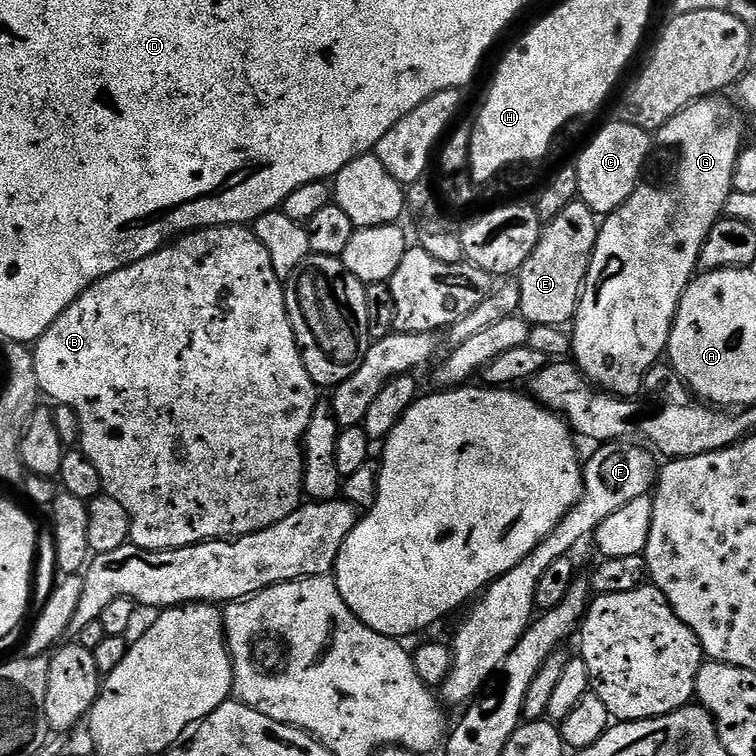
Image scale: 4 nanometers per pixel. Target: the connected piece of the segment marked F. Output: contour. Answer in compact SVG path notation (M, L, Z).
M604 442L592 457L587 457L583 465L584 490L580 493L580 501L572 511L566 513L558 526L546 537L534 551L529 553L514 570L502 574L488 585L479 597L476 609L468 616L468 621L450 640L452 650L452 668L445 678L442 691L443 699L452 704L467 705L472 695L491 678L501 671L504 659L514 650L514 646L522 638L534 616L536 603L534 590L538 590L538 578L558 558L575 553L583 536L591 537L596 527L610 514L622 510L634 498L642 498L653 491L654 481L658 475L657 457L647 447L639 448L632 442Z

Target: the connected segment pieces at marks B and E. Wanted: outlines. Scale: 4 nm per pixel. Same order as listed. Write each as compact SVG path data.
M221 226L189 232L165 244L154 254L150 254L106 278L97 280L42 333L40 339L35 341L31 354L34 362L34 374L38 378L41 393L47 399L49 396L57 405L72 407L74 414L77 415L80 428L79 447L86 454L86 458L90 458L90 462L94 462L94 466L98 466L98 474L102 478L104 492L110 498L122 502L122 510L126 510L128 515L128 535L131 543L135 544L136 547L145 548L147 552L165 552L171 548L185 548L191 544L200 544L204 540L227 540L237 536L248 536L252 532L261 532L278 522L282 522L282 518L286 518L300 507L304 496L304 449L302 445L306 426L310 426L312 411L318 403L318 397L316 397L318 385L310 378L310 374L306 374L306 366L300 357L300 351L294 338L294 330L290 326L290 318L284 305L284 284L278 278L278 274L274 274L274 266L270 266L270 254L266 254L266 246L262 246L262 242L258 242L255 231L251 227Z
M577 199L558 218L547 221L540 229L538 246L526 258L520 267L518 283L520 286L519 316L535 326L571 325L576 319L580 292L584 288L584 279L596 249L596 239L600 233L600 224L596 213L592 212Z

